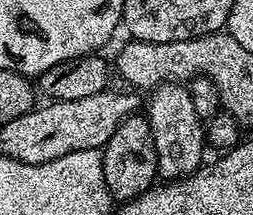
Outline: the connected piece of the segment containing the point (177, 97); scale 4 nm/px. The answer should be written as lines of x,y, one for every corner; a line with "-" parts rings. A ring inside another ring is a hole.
160,83
151,93
152,101
147,101
146,115
150,134
154,138
154,150
158,154
158,176
161,181
183,180
196,172
205,163
206,141
204,124
198,110
194,110
194,98
182,83

